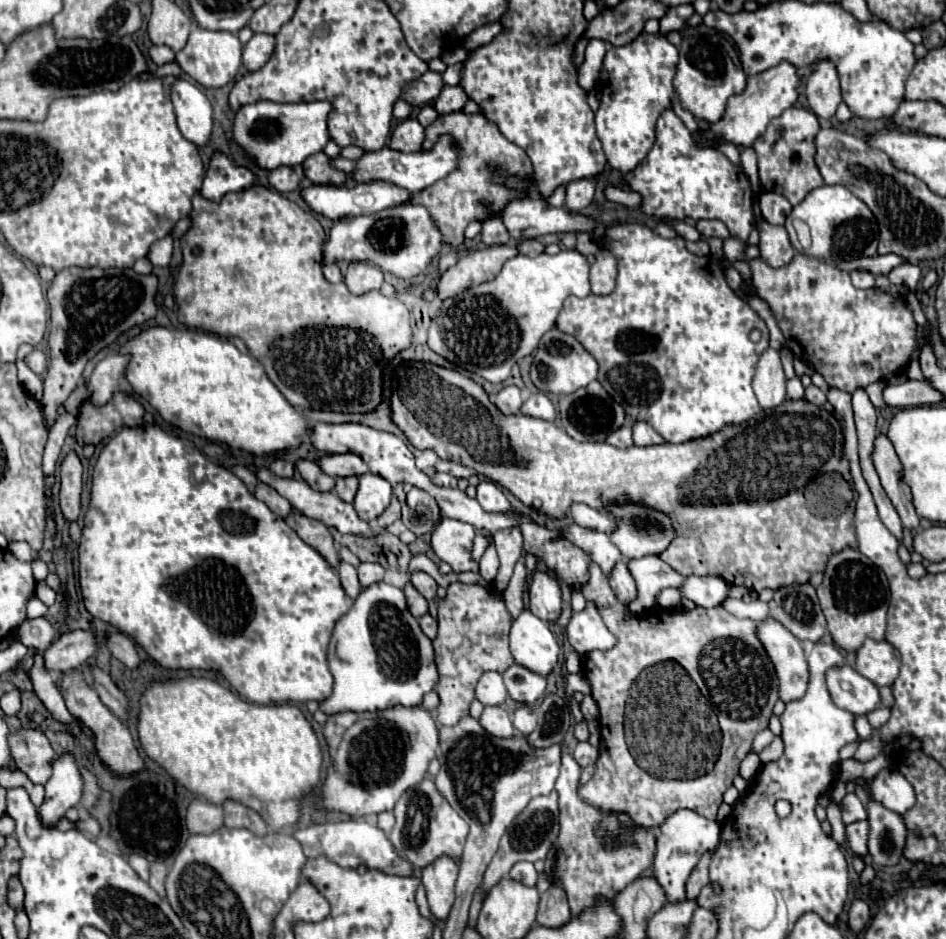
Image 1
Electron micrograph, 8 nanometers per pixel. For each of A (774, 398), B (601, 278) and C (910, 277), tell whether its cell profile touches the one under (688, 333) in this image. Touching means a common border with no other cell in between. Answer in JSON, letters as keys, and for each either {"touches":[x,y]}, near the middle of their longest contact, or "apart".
{"A":{"touches":[753,377]},"B":{"touches":[616,274]},"C":"apart"}

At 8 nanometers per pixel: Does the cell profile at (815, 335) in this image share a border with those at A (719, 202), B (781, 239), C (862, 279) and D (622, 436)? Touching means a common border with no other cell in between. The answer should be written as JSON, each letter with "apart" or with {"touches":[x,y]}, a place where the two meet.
{"A":"apart","B":{"touches":[776,267]},"C":{"touches":[856,286]},"D":"apart"}

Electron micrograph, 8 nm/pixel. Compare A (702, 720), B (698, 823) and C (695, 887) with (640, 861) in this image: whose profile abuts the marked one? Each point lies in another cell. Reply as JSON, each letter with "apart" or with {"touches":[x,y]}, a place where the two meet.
{"A":{"touches":[589,802]},"B":{"touches":[654,850]},"C":"apart"}

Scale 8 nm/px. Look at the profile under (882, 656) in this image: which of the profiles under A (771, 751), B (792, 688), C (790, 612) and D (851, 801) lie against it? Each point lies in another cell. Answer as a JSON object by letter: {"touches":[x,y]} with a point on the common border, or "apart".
{"A":"apart","B":"apart","C":"apart","D":"apart"}

